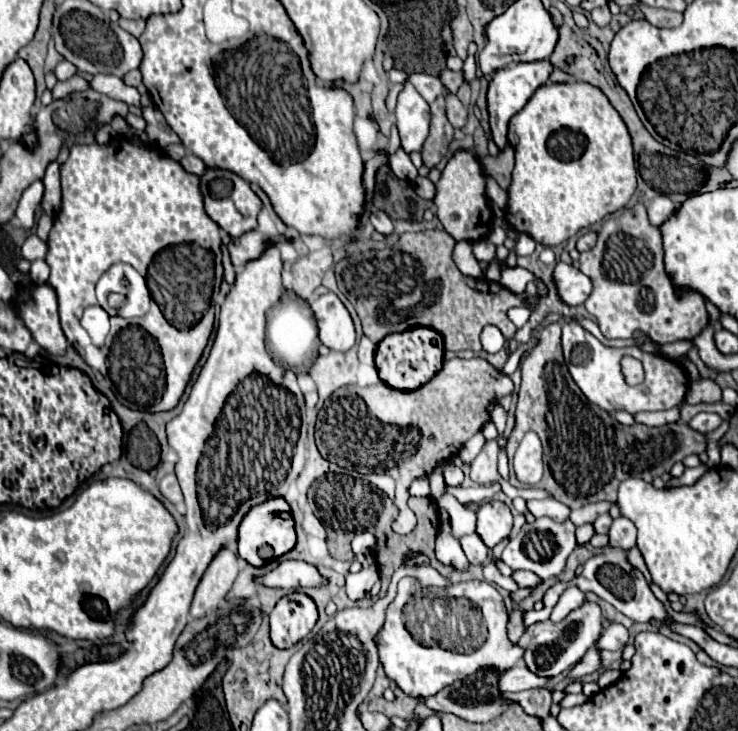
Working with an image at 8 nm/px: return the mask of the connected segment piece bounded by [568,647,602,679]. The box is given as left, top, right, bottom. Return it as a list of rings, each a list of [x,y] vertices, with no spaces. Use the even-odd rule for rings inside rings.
[[[590,647],[584,657],[580,659],[580,663],[576,663],[570,671],[568,671],[568,677],[570,679],[580,679],[584,675],[590,675],[594,671],[600,671],[602,663],[600,663],[600,651],[596,647]]]

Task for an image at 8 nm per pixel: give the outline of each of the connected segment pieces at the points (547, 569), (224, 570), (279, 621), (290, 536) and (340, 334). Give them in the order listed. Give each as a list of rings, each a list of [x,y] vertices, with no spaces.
[[[538,517],[532,523],[522,525],[520,533],[514,539],[510,539],[506,549],[502,551],[502,561],[512,569],[526,569],[526,571],[536,573],[542,579],[558,577],[566,567],[566,559],[570,557],[570,553],[576,547],[574,529],[576,527],[572,521],[558,523],[550,517]]]
[[[222,549],[214,557],[210,567],[206,569],[206,573],[196,589],[196,595],[194,595],[194,601],[190,607],[190,615],[194,619],[200,619],[200,617],[208,615],[210,611],[216,611],[220,601],[232,589],[236,575],[238,575],[236,555],[230,549]]]
[[[304,593],[282,597],[270,611],[270,639],[276,647],[288,649],[304,639],[318,621],[316,603]]]
[[[274,497],[274,499],[268,499],[264,503],[252,507],[252,511],[248,511],[246,517],[240,523],[240,529],[238,529],[238,555],[244,561],[248,561],[250,565],[262,567],[266,563],[258,555],[258,549],[262,545],[270,545],[274,549],[274,559],[282,557],[284,553],[288,553],[296,545],[296,531],[294,531],[294,519],[292,519],[292,513],[290,513],[290,505],[282,497]]]
[[[326,293],[312,303],[318,321],[320,341],[334,351],[348,351],[356,343],[354,323],[344,303],[334,293]]]

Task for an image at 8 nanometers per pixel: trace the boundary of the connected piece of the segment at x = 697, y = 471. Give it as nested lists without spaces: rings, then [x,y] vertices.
[[[698,465],[698,467],[694,468],[686,468],[686,471],[680,475],[680,477],[676,477],[676,479],[670,479],[670,481],[666,481],[666,487],[682,487],[682,485],[694,485],[702,475],[706,475],[710,471],[710,467],[708,465]]]

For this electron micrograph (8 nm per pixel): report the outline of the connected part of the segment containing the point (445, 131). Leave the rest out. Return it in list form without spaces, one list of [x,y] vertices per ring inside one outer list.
[[[438,97],[430,105],[430,109],[432,109],[432,123],[430,123],[430,135],[422,149],[422,159],[424,159],[424,165],[436,167],[442,161],[444,153],[448,151],[450,141],[454,139],[454,127],[446,119],[444,97]]]

